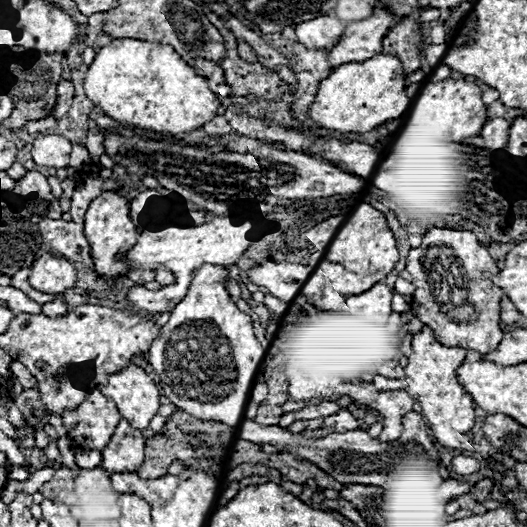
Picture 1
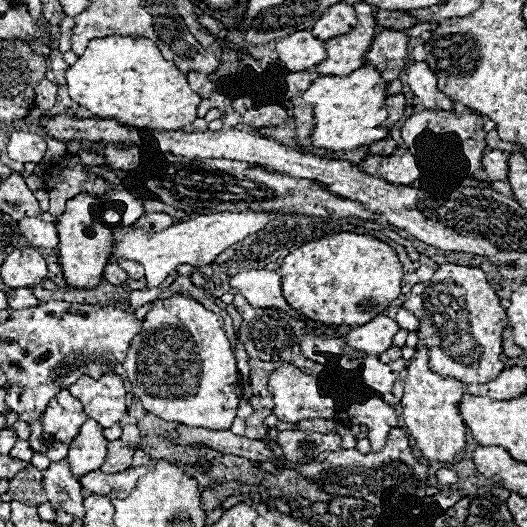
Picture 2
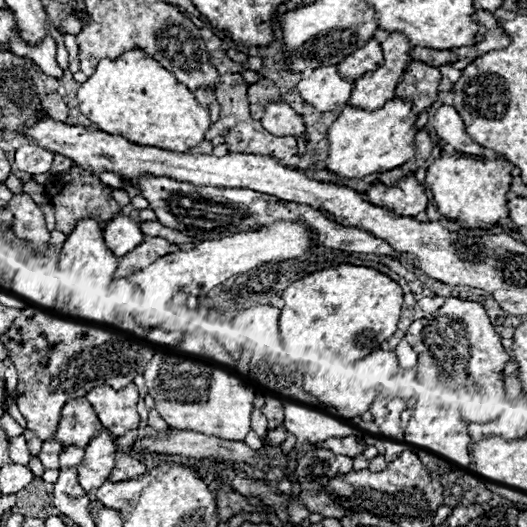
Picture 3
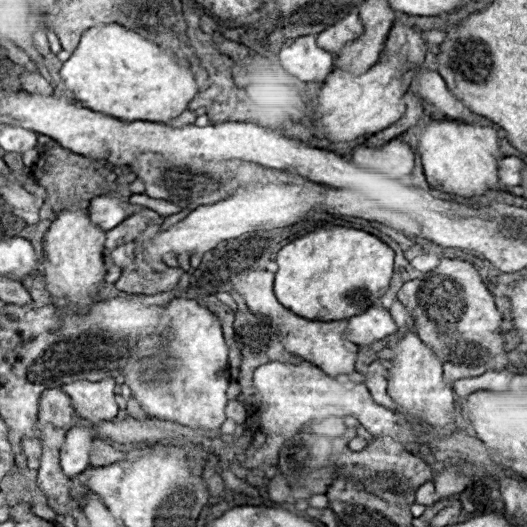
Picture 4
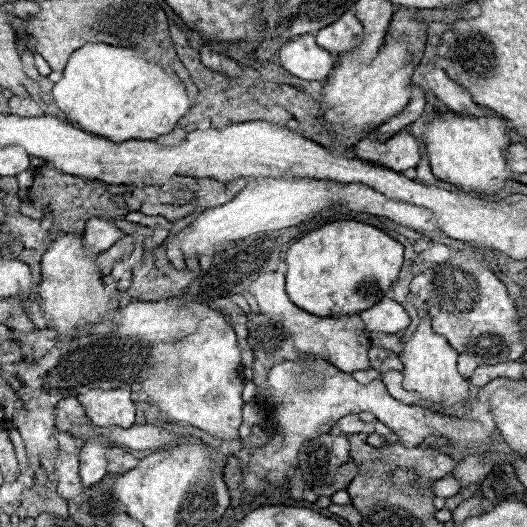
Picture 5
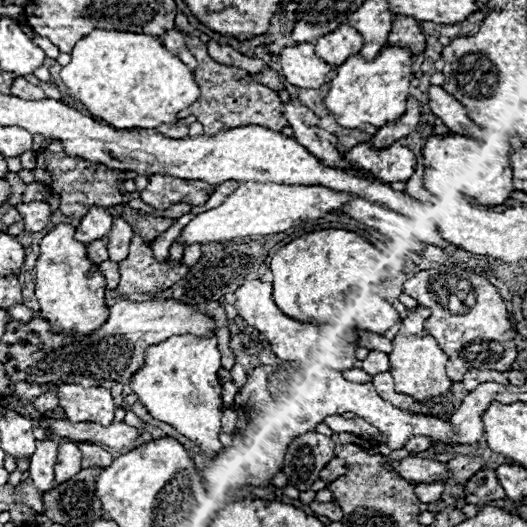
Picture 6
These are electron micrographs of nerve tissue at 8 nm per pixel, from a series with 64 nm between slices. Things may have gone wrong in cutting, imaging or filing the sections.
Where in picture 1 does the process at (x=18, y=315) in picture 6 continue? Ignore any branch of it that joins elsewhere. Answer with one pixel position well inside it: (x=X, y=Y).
(x=56, y=309)

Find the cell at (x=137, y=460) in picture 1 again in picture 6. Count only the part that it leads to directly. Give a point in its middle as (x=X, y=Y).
(x=70, y=460)

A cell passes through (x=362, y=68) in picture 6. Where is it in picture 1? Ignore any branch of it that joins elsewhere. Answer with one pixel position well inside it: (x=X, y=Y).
(x=354, y=98)

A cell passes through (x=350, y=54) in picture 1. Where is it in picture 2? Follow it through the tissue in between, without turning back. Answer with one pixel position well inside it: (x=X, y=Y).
(x=345, y=54)

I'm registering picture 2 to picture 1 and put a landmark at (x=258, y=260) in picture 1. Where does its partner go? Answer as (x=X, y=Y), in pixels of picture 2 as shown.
(x=231, y=262)

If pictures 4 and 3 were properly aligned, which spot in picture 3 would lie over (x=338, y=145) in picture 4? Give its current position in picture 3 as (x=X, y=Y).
(x=352, y=179)

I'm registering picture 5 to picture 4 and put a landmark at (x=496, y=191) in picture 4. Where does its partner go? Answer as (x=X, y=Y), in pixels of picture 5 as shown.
(x=502, y=180)

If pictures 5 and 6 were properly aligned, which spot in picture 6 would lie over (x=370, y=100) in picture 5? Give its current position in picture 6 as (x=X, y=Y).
(x=364, y=110)

